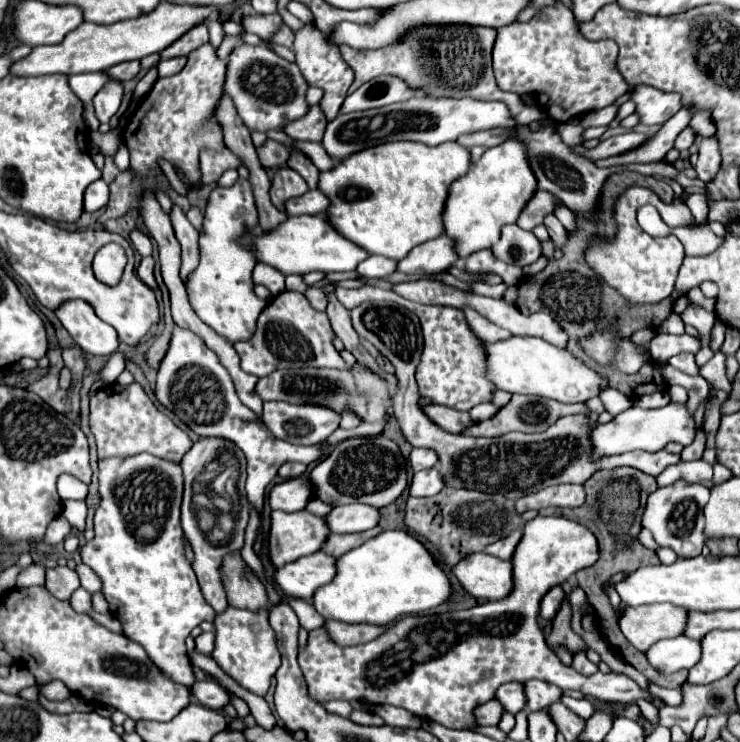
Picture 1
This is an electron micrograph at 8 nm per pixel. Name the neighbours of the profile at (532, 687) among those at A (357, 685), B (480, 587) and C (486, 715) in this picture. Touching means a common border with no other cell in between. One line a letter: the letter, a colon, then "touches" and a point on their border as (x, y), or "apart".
A: touches (545, 681)
B: apart
C: apart

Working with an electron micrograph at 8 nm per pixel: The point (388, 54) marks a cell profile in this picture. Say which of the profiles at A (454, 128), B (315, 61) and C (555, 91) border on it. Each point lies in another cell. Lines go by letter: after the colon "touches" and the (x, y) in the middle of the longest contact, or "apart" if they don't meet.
A: touches (475, 99)
B: touches (347, 65)
C: touches (493, 71)

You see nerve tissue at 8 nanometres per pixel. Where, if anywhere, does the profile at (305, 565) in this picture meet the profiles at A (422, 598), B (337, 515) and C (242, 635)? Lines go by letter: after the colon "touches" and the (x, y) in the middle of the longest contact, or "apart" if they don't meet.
A: touches (328, 582)
B: apart
C: apart

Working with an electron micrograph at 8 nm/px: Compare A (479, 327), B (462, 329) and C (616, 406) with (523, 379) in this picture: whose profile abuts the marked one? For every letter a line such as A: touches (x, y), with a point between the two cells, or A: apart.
A: touches (498, 340)
B: touches (486, 369)
C: touches (603, 389)

